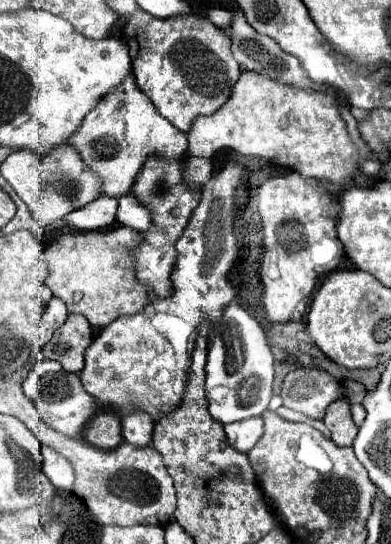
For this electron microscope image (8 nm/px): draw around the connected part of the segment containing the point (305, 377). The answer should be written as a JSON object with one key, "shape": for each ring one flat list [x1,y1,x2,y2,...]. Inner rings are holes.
{"shape":[[299,365,285,377,281,397,285,407,301,411,313,419,323,419,327,405,343,397,343,391,337,379,333,379,327,371]]}

